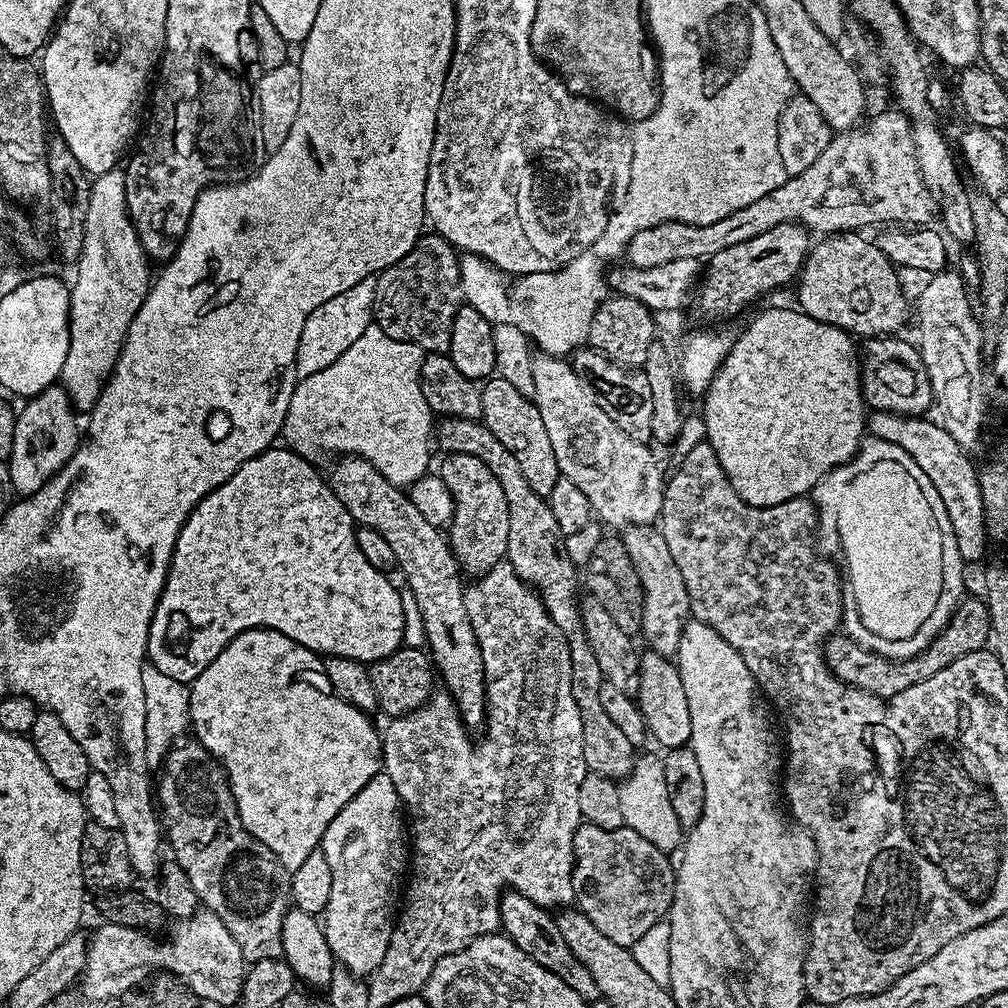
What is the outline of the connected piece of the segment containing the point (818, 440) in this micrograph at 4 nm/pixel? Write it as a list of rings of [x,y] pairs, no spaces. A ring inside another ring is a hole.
[[[795,307],[792,308],[768,308],[765,312],[758,313],[745,326],[744,333],[733,339],[732,349],[726,354],[725,360],[709,384],[708,391],[702,396],[704,428],[708,431],[706,442],[714,450],[722,470],[728,476],[736,493],[750,506],[758,506],[759,508],[778,506],[787,500],[807,497],[827,472],[834,470],[839,464],[845,464],[855,456],[866,436],[866,405],[860,389],[860,361],[858,359],[858,344],[855,344],[857,341],[838,326],[818,322]]]

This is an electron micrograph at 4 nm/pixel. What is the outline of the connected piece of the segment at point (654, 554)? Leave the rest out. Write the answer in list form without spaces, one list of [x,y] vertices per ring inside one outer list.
[[[633,524],[622,532],[626,550],[630,554],[630,562],[634,562],[634,570],[640,579],[640,632],[647,647],[659,656],[675,657],[684,625],[690,619],[686,582],[682,582],[682,573],[678,570],[678,562],[670,558],[670,546],[666,546],[666,538],[662,538],[659,527],[647,524]]]

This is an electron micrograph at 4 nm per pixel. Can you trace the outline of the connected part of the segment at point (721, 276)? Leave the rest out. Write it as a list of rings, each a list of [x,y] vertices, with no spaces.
[[[779,224],[774,226],[774,230],[766,230],[766,234],[758,234],[758,238],[750,238],[746,242],[738,242],[738,246],[726,246],[726,250],[718,250],[718,254],[707,257],[706,263],[702,268],[702,275],[698,281],[698,296],[700,292],[700,312],[704,316],[709,316],[712,320],[724,320],[727,316],[736,316],[743,308],[748,308],[755,302],[759,296],[764,296],[767,292],[772,292],[775,288],[780,288],[783,284],[789,284],[797,277],[800,271],[800,265],[804,263],[804,259],[808,256],[810,247],[809,229],[805,228],[803,224]]]

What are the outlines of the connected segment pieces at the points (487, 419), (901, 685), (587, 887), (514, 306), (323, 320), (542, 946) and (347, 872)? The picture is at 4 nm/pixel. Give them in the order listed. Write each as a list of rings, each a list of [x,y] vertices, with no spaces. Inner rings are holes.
[[[493,375],[483,381],[480,393],[482,394],[482,414],[480,420],[488,427],[490,434],[514,454],[526,482],[530,482],[537,494],[545,498],[554,490],[554,482],[560,477],[558,458],[554,458],[554,446],[550,446],[550,434],[546,434],[546,425],[542,423],[542,414],[538,414],[535,403],[529,397],[518,394],[506,378]]]
[[[961,599],[956,605],[956,611],[952,613],[952,619],[944,627],[944,631],[932,641],[930,646],[926,646],[924,652],[908,660],[888,660],[884,656],[878,655],[877,652],[871,652],[869,648],[863,648],[856,640],[851,640],[846,634],[833,634],[828,637],[823,645],[824,660],[828,663],[828,669],[832,671],[838,679],[844,681],[845,685],[861,688],[864,692],[869,692],[875,696],[889,697],[894,694],[902,694],[902,690],[910,690],[910,686],[918,686],[918,682],[926,682],[926,678],[931,678],[933,674],[938,674],[938,670],[946,670],[950,662],[958,662],[962,654],[974,654],[983,652],[989,647],[988,635],[992,631],[991,616],[983,599],[968,600]]]
[[[581,823],[574,834],[575,907],[583,912],[610,942],[631,948],[650,926],[661,923],[672,911],[676,889],[676,869],[669,853],[646,842],[642,834],[627,826],[611,832],[593,824]]]
[[[602,230],[598,239],[578,258],[574,258],[562,268],[557,268],[555,272],[535,272],[529,276],[519,277],[515,281],[517,284],[509,292],[508,284],[504,281],[507,280],[505,273],[493,268],[481,256],[475,256],[473,260],[466,260],[466,266],[460,266],[460,285],[464,288],[466,303],[474,310],[482,312],[492,324],[518,326],[535,342],[541,353],[564,358],[587,341],[590,318],[609,295],[604,263],[607,260],[616,260],[619,256],[621,259],[627,250],[628,243],[625,240],[620,236],[610,236],[608,231]]]
[[[371,276],[358,286],[350,286],[343,294],[330,298],[330,302],[322,302],[310,318],[306,318],[306,326],[302,326],[302,338],[298,338],[298,354],[296,355],[296,374],[303,378],[310,374],[318,374],[318,370],[326,370],[333,362],[338,362],[366,330],[373,327],[374,317],[372,303],[376,297],[376,277]]]
[[[505,891],[500,897],[500,926],[503,935],[515,942],[518,950],[534,958],[538,966],[562,978],[562,982],[566,982],[566,986],[575,990],[583,1000],[595,1002],[601,999],[598,982],[594,982],[594,978],[590,978],[590,970],[586,970],[586,966],[582,966],[582,962],[574,958],[570,946],[566,946],[566,938],[562,938],[562,930],[558,930],[556,916],[549,909],[530,902],[530,898],[526,898],[521,892]]]
[[[383,770],[376,773],[346,806],[326,826],[322,841],[325,858],[330,864],[333,878],[330,898],[322,915],[324,937],[333,957],[354,976],[367,977],[386,958],[386,946],[390,946],[394,917],[402,900],[402,885],[406,880],[406,869],[410,864],[410,844],[406,839],[406,828],[400,825],[402,805],[400,795]]]

